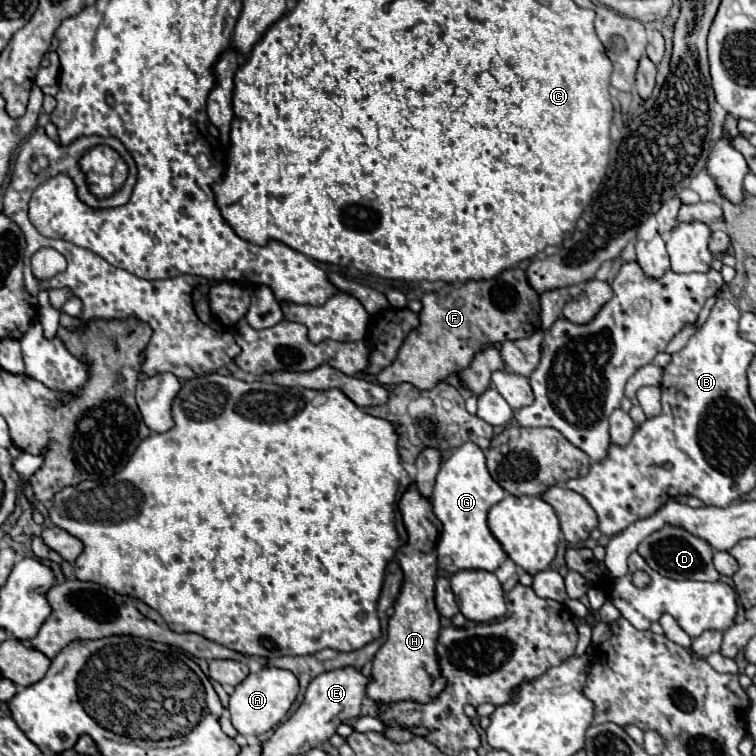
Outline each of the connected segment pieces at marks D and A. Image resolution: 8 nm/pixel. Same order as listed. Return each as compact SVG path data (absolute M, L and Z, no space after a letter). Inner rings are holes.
M664 526L646 536L638 546L638 554L652 570L672 580L700 580L700 574L718 574L712 564L712 546L680 526Z
M266 666L258 674L248 674L246 680L238 684L234 694L230 696L228 712L230 712L232 726L238 730L238 734L244 736L264 734L282 722L292 702L296 700L296 694L298 694L298 678L288 670Z

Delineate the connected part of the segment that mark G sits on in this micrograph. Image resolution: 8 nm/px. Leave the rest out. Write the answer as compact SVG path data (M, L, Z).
M466 442L452 452L452 456L440 466L436 486L432 494L432 510L442 522L442 532L436 546L438 567L450 574L460 570L498 570L508 554L488 528L488 510L500 502L508 492L494 482L486 468L484 452Z

